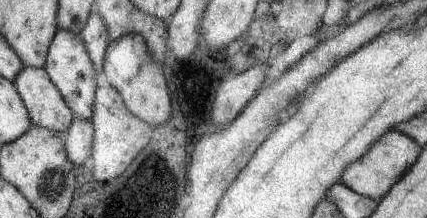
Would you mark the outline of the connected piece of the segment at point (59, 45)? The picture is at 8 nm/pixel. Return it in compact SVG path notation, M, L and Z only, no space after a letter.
M58 29L51 41L45 68L74 114L84 119L91 119L95 93L99 84L96 78L96 68L87 52L82 36L73 31Z

